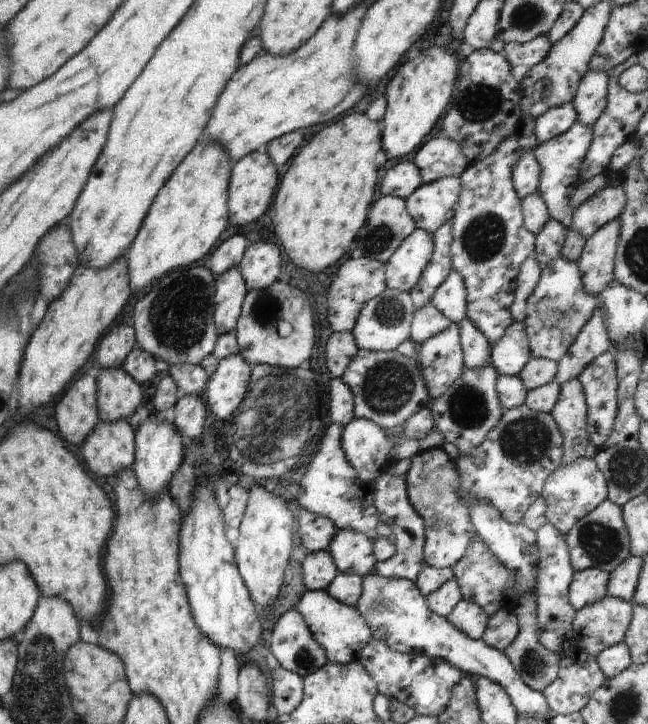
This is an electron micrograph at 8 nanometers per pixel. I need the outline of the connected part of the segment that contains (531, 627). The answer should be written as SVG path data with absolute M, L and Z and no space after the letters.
M522 596L520 604L514 611L519 622L519 633L512 641L512 644L504 650L504 656L512 663L514 670L518 672L520 678L534 690L542 692L550 682L554 682L554 678L558 676L558 668L561 660L558 660L556 654L552 654L550 650L546 650L540 640L538 640L538 617L536 597Z

